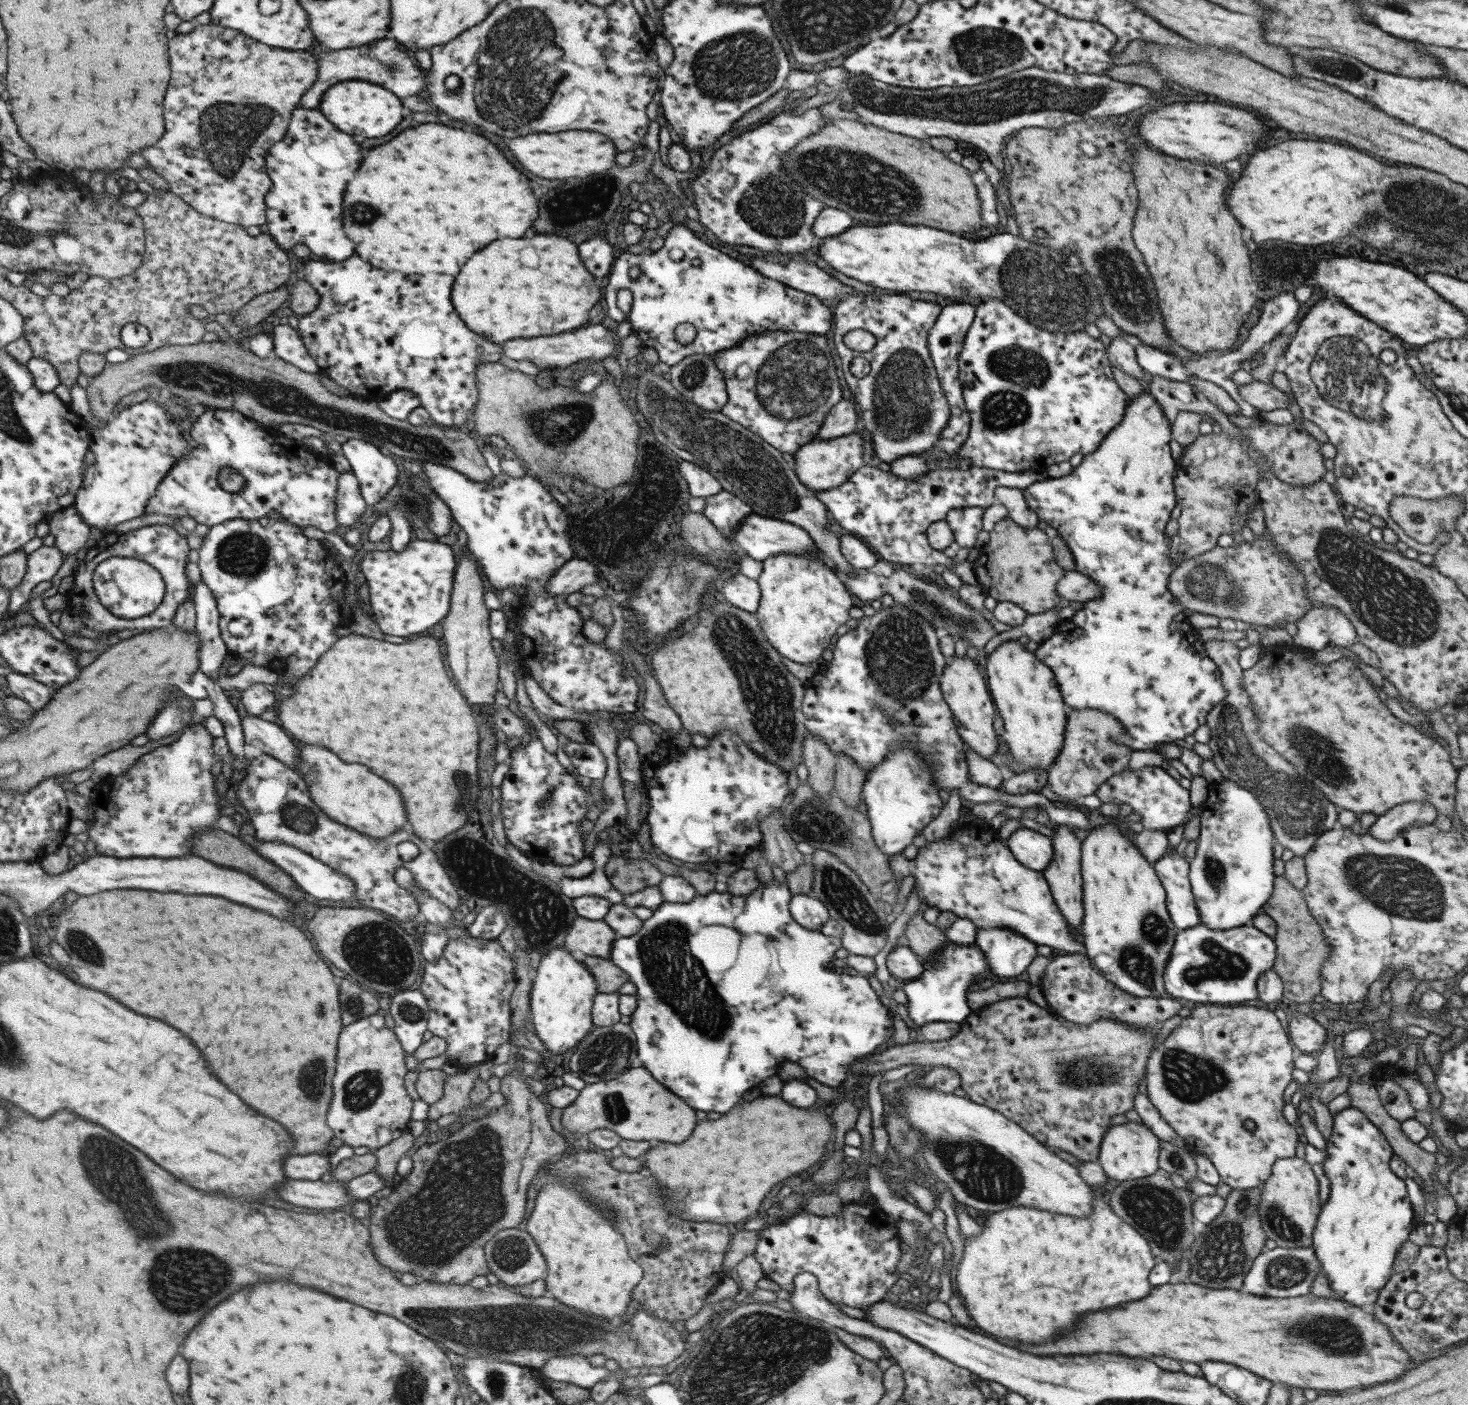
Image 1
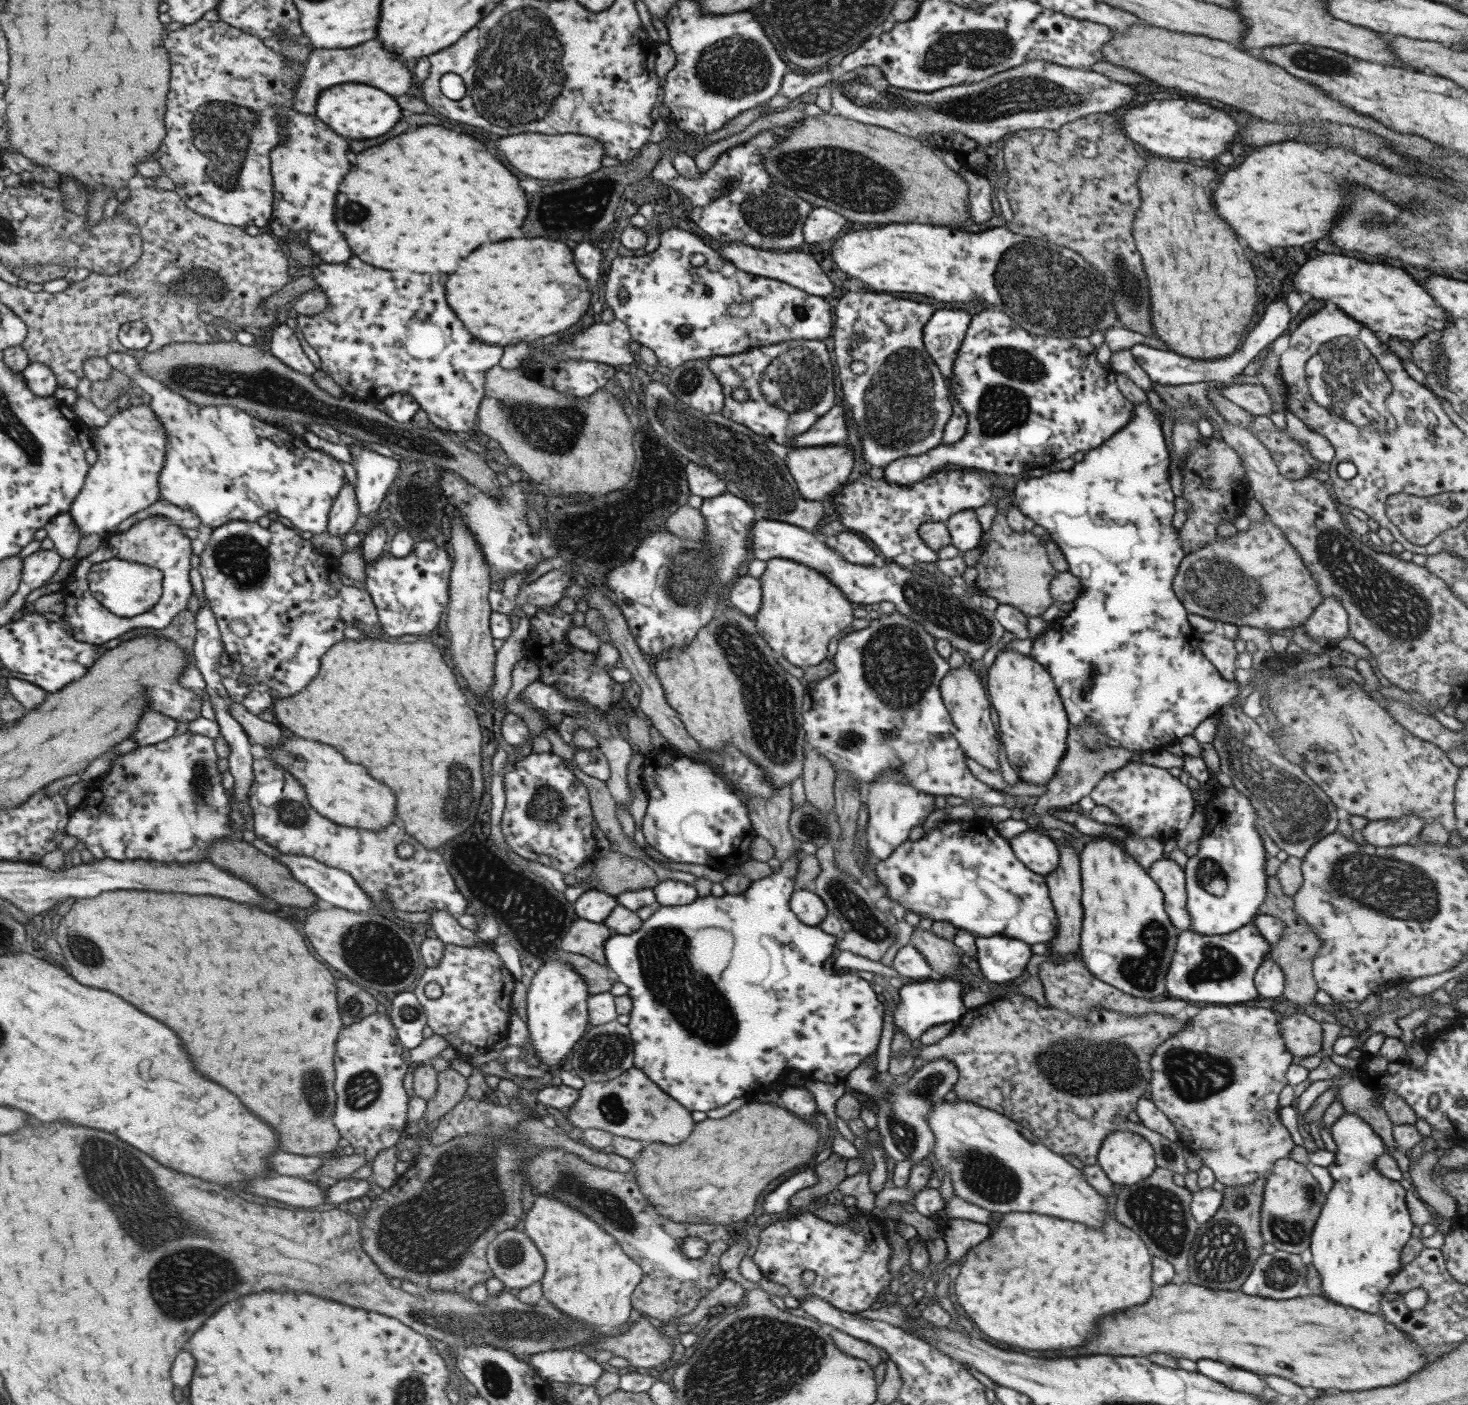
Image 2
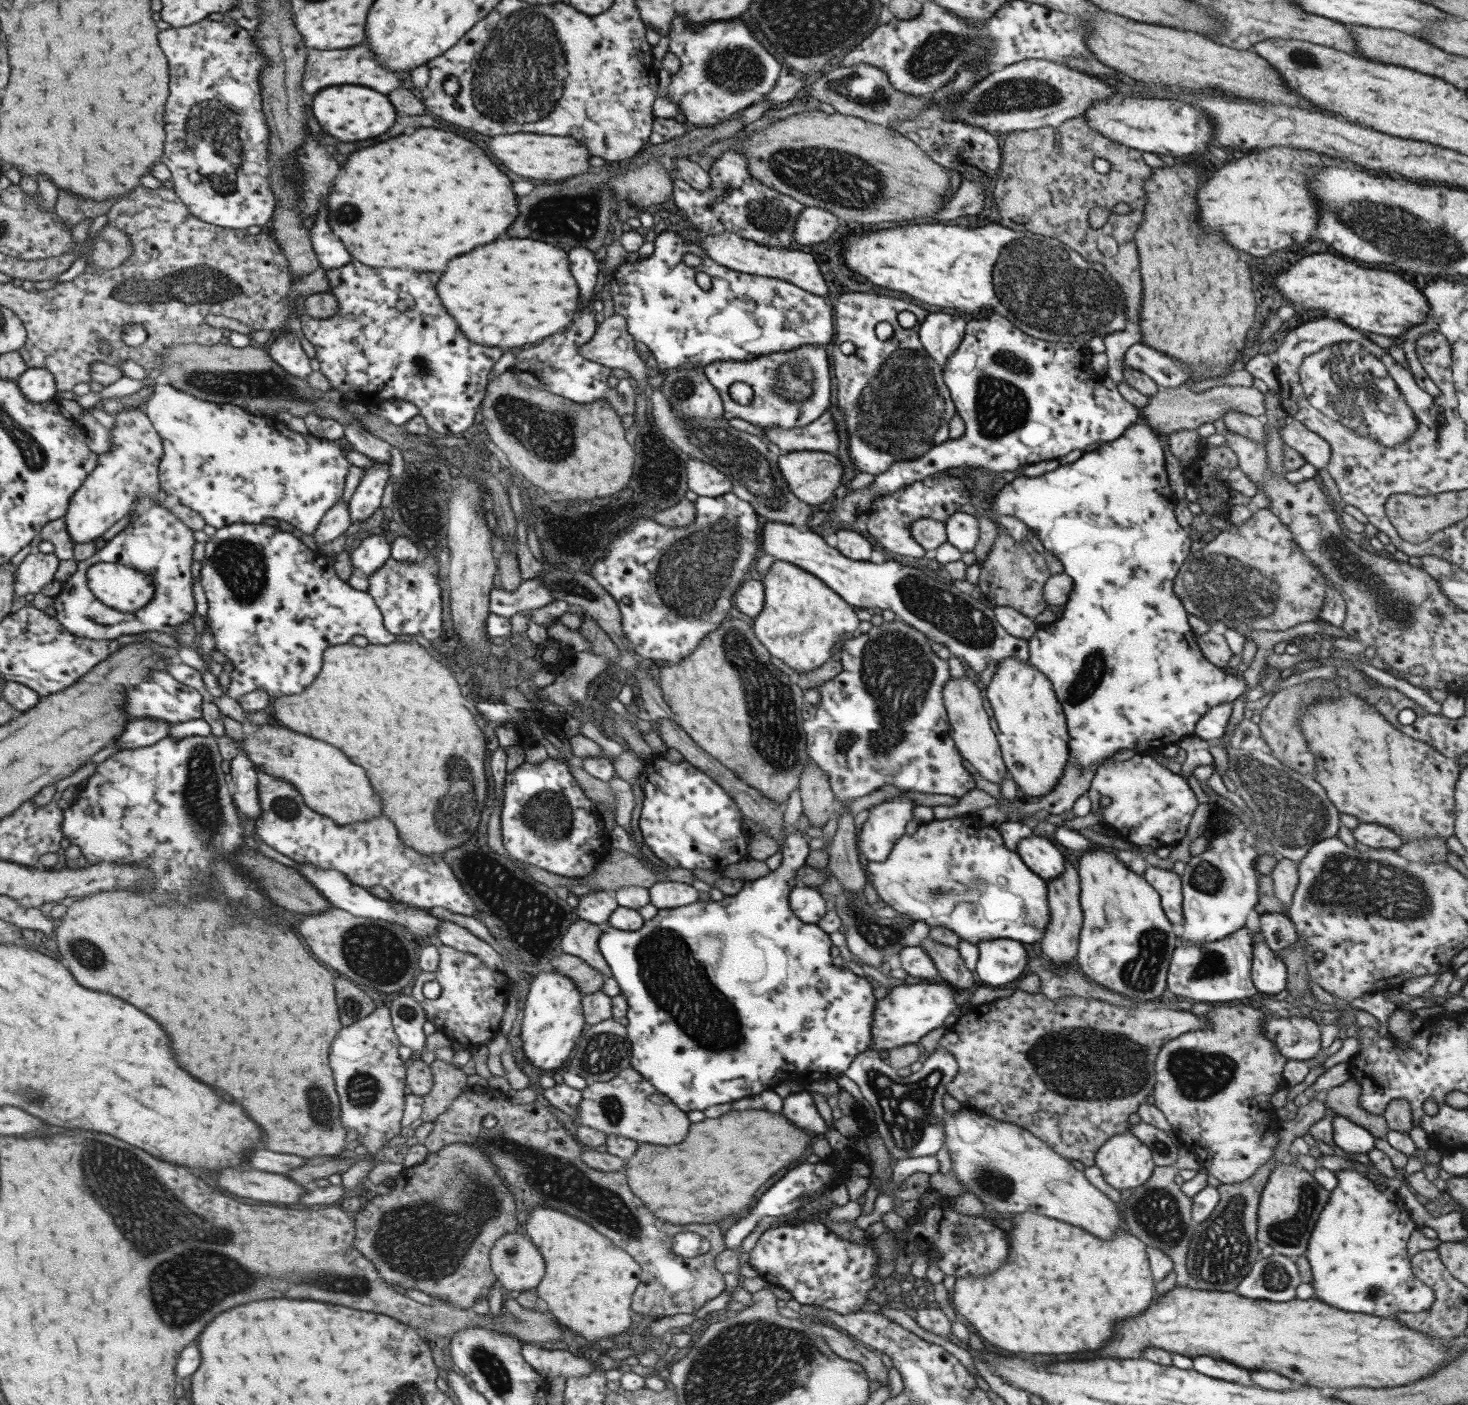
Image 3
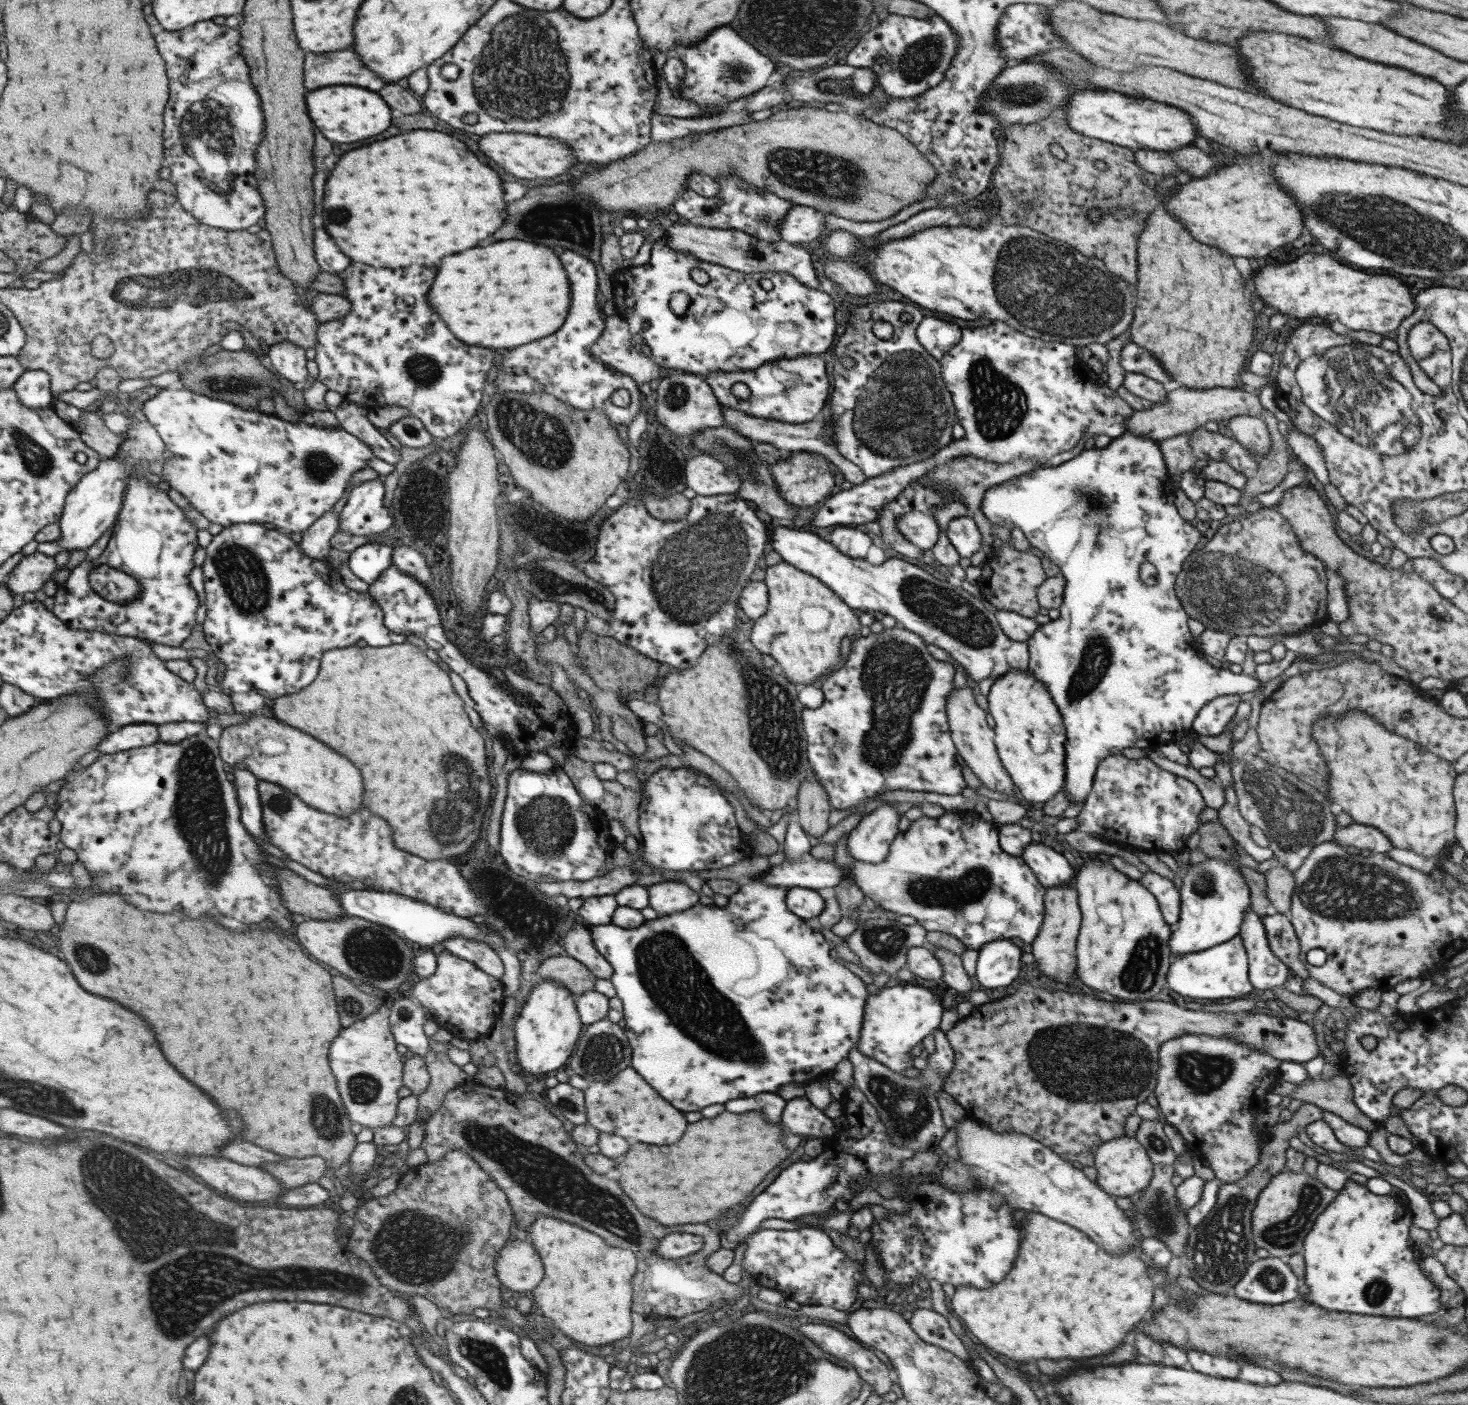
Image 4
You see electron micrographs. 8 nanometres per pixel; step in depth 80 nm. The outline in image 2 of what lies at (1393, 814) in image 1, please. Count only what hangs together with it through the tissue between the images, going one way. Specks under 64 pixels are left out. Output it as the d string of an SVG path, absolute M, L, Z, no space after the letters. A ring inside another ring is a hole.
M1409 813L1392 821L1368 821L1366 826L1361 828L1361 836L1371 846L1379 848L1399 846L1418 836L1423 825L1423 820Z

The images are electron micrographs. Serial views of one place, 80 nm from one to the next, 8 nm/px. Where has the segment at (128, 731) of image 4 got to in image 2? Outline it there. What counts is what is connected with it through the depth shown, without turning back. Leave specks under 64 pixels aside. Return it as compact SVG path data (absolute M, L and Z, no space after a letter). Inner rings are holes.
M147 711L139 721L139 728L130 736L140 746L156 745L169 740L181 731L181 722L157 711Z

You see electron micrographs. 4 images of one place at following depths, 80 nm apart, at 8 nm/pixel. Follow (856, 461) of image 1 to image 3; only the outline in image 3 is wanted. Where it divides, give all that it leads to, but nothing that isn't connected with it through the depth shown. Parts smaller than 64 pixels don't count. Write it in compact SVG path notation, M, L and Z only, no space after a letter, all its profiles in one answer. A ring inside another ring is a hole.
M793 451L778 456L778 467L792 493L805 504L817 505L825 502L839 486L843 462L837 455L821 451Z

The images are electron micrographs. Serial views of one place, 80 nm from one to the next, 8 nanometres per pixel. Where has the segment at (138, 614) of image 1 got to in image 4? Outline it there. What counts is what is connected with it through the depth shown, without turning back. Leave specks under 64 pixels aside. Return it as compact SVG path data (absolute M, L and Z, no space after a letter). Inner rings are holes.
M109 565L98 566L90 574L92 589L105 598L105 601L127 605L142 593L143 588L133 576Z

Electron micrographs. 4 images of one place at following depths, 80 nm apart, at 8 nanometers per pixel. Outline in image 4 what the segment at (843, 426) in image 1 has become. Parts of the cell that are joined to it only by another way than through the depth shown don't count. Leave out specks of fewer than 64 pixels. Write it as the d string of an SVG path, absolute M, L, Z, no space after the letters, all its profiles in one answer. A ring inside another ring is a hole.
M720 404L720 409L722 410L724 427L746 436L750 441L772 444L775 448L780 450L780 454L798 451L820 454L822 457L825 457L833 467L836 467L844 474L844 480L847 480L847 482L853 485L861 484L866 479L866 476L860 471L860 468L855 466L852 462L849 462L844 456L841 456L838 450L832 445L830 432L823 419L810 420L801 424L787 424L775 420L755 418L744 412L739 412L734 408L722 406L722 404Z

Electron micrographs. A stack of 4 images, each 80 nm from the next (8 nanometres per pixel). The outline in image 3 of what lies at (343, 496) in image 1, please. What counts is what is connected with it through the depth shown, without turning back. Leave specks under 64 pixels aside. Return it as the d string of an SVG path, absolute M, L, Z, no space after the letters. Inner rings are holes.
M339 500L329 511L325 513L323 519L320 520L319 527L312 532L317 546L323 546L326 542L331 542L333 538L337 538L343 534L350 525L350 514L348 511L348 503Z

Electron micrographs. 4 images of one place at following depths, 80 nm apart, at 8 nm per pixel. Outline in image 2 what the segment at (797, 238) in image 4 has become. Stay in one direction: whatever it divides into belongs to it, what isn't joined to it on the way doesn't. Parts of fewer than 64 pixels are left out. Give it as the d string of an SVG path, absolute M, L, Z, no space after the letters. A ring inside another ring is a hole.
M814 206L803 222L801 236L810 245L815 242L823 242L839 234L845 222L846 220L839 213Z

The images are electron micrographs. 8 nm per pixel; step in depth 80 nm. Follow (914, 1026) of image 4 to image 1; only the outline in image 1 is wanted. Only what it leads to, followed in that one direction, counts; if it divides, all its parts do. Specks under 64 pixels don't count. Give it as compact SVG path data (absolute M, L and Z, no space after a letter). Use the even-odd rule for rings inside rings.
M949 939L942 949L934 954L932 961L922 963L922 971L914 980L906 980L898 985L907 997L909 1018L915 1026L928 1022L961 1023L967 1018L966 992L975 974L987 974L988 962L977 945L955 944Z

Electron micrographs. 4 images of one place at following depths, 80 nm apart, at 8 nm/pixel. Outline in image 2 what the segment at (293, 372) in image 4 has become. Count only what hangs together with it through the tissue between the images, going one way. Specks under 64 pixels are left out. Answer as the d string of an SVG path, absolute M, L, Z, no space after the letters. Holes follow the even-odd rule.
M279 324L273 331L270 352L279 357L287 367L301 372L303 375L312 375L316 369L309 361L309 358L303 353L301 340L295 336L293 328L285 324Z

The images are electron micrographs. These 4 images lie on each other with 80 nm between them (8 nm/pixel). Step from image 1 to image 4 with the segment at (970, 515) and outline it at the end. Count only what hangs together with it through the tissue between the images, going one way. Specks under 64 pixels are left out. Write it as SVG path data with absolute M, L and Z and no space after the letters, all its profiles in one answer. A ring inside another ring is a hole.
M970 515L952 518L944 531L961 558L969 558L980 547L979 531Z

